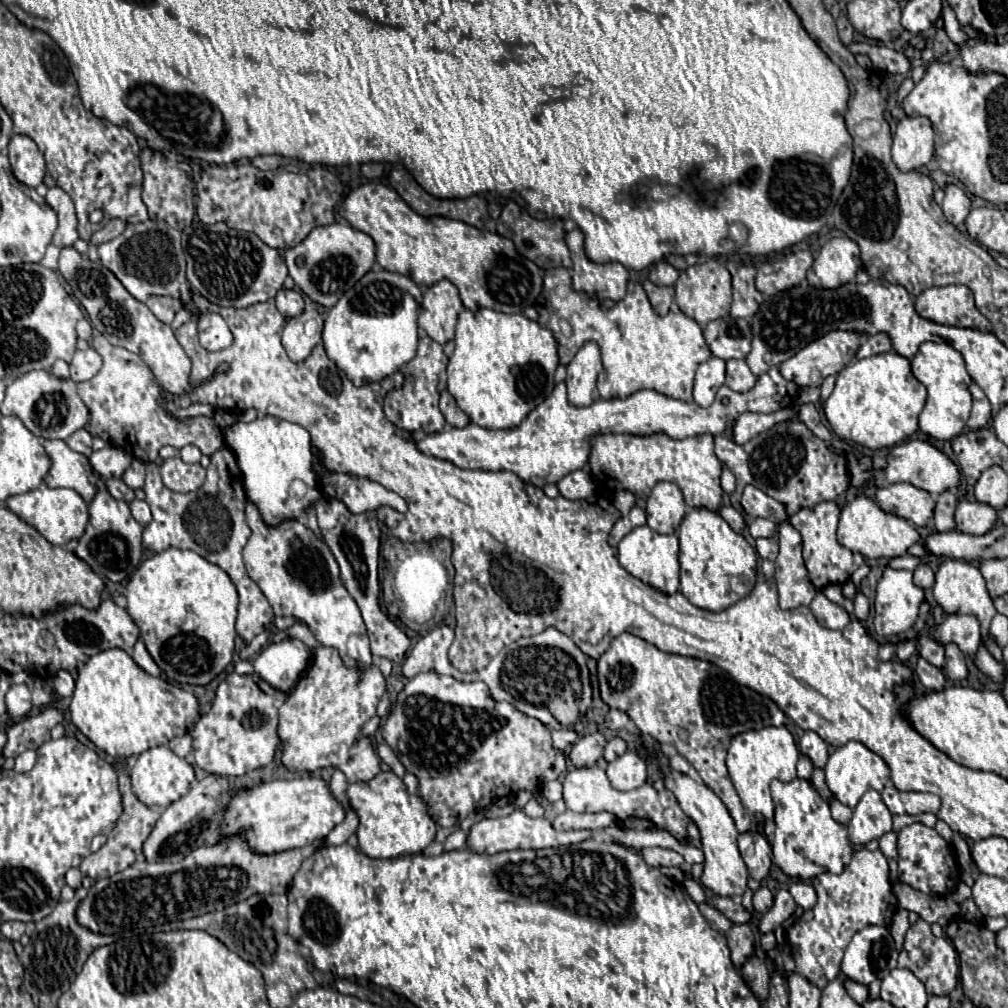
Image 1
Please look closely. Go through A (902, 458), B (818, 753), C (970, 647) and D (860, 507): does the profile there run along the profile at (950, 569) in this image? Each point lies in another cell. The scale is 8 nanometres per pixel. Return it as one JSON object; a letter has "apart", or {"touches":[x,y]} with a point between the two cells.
{"A":"apart","B":"apart","C":{"touches":[975,617]},"D":"apart"}

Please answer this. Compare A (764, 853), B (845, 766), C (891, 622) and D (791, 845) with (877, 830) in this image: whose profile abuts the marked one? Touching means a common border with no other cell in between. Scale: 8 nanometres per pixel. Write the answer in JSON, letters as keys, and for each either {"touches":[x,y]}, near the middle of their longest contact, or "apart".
{"A":"apart","B":{"touches":[864,793]},"C":"apart","D":{"touches":[847,835]}}

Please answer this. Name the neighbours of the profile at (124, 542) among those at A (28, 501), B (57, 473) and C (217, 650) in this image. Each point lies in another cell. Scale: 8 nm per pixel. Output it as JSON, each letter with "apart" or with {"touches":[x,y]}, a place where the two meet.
{"A":{"touches":[86,523]},"B":{"touches":[96,488]},"C":{"touches":[134,571]}}

